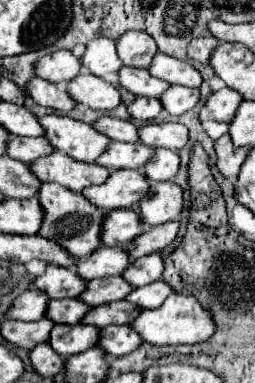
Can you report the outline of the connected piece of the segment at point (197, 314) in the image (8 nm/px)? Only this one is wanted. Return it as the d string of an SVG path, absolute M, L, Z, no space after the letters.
M169 295L161 307L157 309L143 309L135 323L131 323L131 329L135 329L143 341L151 345L185 345L185 343L201 343L207 341L215 333L215 321L211 319L211 313L199 305L199 301L191 295Z

